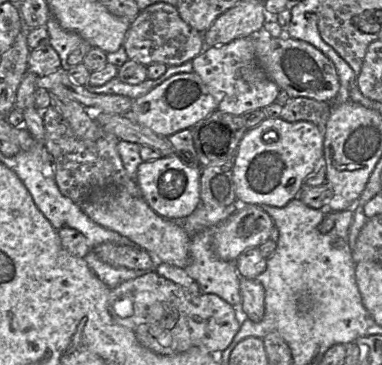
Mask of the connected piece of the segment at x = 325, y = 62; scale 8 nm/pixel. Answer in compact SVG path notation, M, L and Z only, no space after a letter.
M263 28L251 35L255 55L268 77L290 98L305 97L332 102L340 89L338 73L333 62L312 44L283 35L273 38Z

